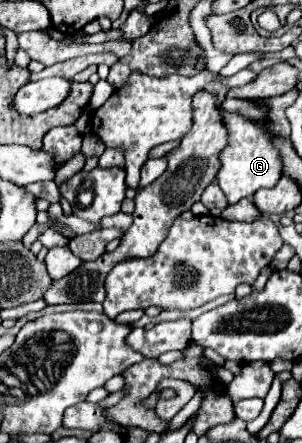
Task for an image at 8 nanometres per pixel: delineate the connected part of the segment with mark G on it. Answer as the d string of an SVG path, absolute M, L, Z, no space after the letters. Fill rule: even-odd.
M221 110L221 118L225 124L225 130L229 132L229 140L227 140L227 148L221 150L221 156L219 156L221 168L217 172L217 182L223 194L227 196L227 202L235 204L241 198L253 196L259 188L273 188L281 178L281 156L273 148L269 136L261 132L259 126L239 118L237 114L229 114Z

